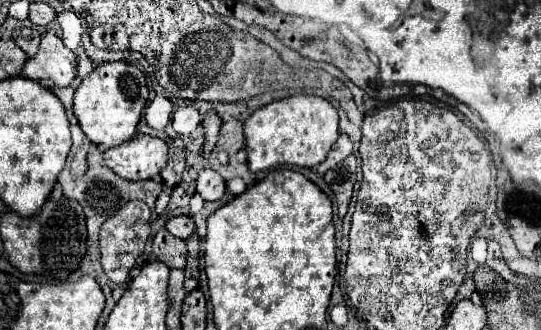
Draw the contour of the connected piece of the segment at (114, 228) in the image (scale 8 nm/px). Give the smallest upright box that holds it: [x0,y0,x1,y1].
[99,200,151,282]

